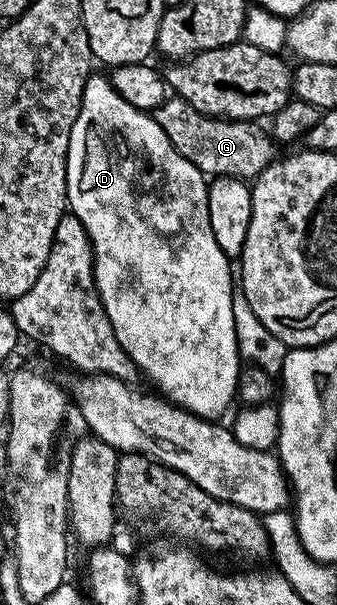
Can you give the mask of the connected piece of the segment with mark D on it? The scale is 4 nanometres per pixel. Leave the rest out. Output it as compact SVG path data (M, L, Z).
M92 74L88 78L88 82L84 86L84 94L82 95L82 101L80 102L80 114L76 114L76 122L72 126L72 134L68 138L68 154L66 155L66 202L69 211L76 218L80 218L80 222L85 226L86 233L90 239L90 245L94 251L94 281L98 287L98 293L102 299L102 305L104 310L108 314L108 318L112 322L112 330L116 334L116 338L120 342L120 346L128 354L128 358L132 358L135 369L139 373L142 372L159 388L157 391L161 393L165 399L169 400L171 404L178 405L179 408L185 408L186 411L194 413L195 416L203 418L218 418L218 415L229 406L230 403L235 403L238 395L238 378L242 374L244 367L244 360L239 356L238 344L236 336L236 323L233 322L233 290L236 285L236 276L230 273L230 264L232 264L231 257L224 254L224 250L220 250L220 245L216 243L216 234L212 234L212 226L210 225L210 215L208 214L208 180L207 177L203 176L202 171L196 166L192 166L192 162L188 162L188 158L184 158L176 151L172 146L172 142L168 142L168 134L164 134L164 130L161 128L156 121L154 121L153 115L149 111L132 106L128 101L117 93L116 89L113 88L111 81L104 75L98 76L99 74Z

